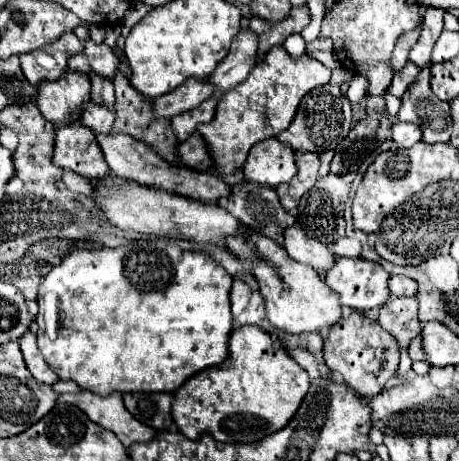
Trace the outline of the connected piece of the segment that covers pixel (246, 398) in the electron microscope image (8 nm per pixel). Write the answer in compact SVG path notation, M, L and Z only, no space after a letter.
M260 327L234 329L228 351L224 363L202 369L174 395L172 419L190 439L198 439L206 431L222 443L254 443L286 427L308 391L308 373L284 347L274 347L270 335Z

